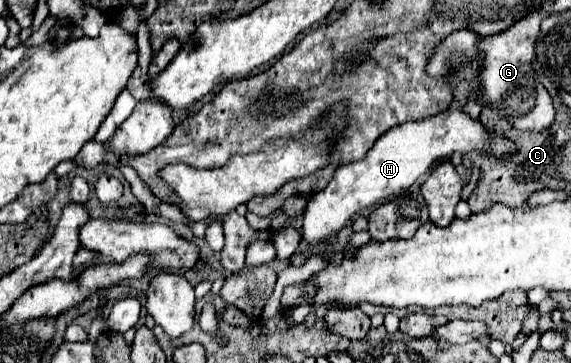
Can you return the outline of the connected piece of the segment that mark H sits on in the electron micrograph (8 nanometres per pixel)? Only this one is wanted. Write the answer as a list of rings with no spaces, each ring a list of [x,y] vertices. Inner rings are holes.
[[[452,108],[446,114],[424,118],[420,122],[394,126],[374,142],[374,146],[362,160],[340,162],[332,182],[308,200],[308,216],[304,216],[302,242],[310,248],[326,242],[334,234],[338,234],[354,214],[360,214],[364,208],[374,206],[386,198],[402,194],[434,164],[452,156],[454,152],[468,154],[472,150],[482,150],[486,154],[506,158],[514,152],[514,142],[508,142],[502,136],[488,134],[478,120],[470,120],[468,114],[458,108]]]

